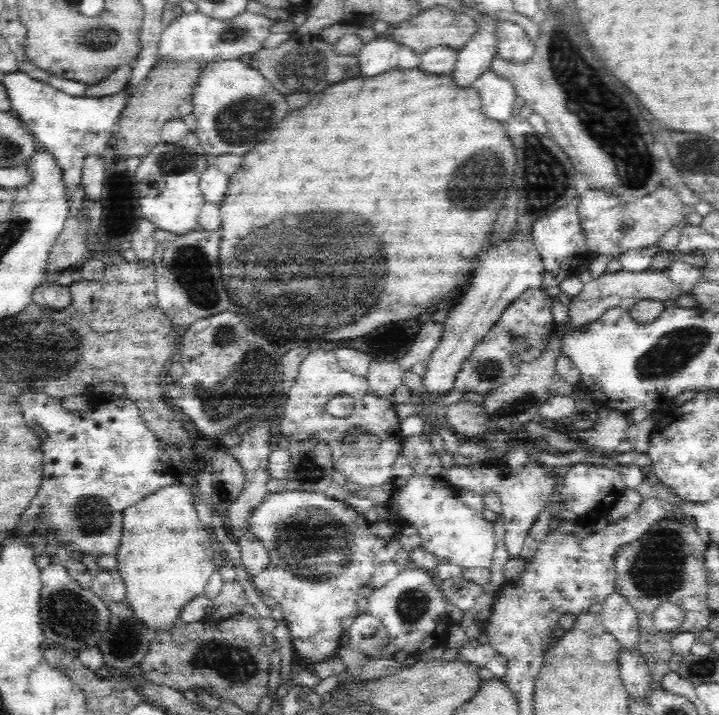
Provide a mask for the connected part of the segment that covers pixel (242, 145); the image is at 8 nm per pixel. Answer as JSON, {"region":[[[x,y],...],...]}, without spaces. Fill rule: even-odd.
{"region":[[[239,59],[207,62],[204,65],[204,70],[193,88],[193,113],[197,122],[196,137],[205,155],[212,161],[228,154],[243,158],[260,143],[260,140],[266,140],[268,132],[290,112],[286,106],[286,98],[282,92],[272,88],[272,84],[262,76],[260,71],[252,68],[250,64],[242,63]]]}

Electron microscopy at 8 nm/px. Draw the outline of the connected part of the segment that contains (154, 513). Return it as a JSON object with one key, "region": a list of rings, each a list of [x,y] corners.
{"region":[[[182,482],[159,488],[123,512],[121,542],[116,557],[118,571],[126,583],[125,602],[133,609],[137,620],[155,632],[168,632],[176,626],[184,605],[205,592],[210,576],[217,571],[219,558],[210,542],[209,534],[196,513],[194,488],[190,489]]]}

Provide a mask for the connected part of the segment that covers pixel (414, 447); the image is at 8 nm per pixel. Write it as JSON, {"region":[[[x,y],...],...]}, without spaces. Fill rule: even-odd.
{"region":[[[423,434],[403,437],[401,454],[407,458],[416,475],[440,477],[444,471],[431,440]]]}

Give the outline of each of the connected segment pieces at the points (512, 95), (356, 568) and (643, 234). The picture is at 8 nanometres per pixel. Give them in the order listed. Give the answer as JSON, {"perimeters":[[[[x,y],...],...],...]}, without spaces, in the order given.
{"perimeters":[[[[490,70],[481,74],[473,85],[480,93],[482,111],[488,119],[506,124],[512,117],[512,110],[516,104],[517,94],[512,83]]],[[[285,490],[277,493],[269,494],[264,497],[264,500],[258,503],[249,516],[247,524],[247,532],[252,536],[255,536],[258,540],[261,540],[268,549],[270,555],[270,564],[264,572],[258,574],[258,576],[250,577],[253,586],[258,590],[259,594],[267,594],[270,598],[274,599],[274,602],[280,606],[284,621],[286,621],[288,628],[290,629],[290,636],[292,636],[292,647],[294,650],[294,656],[300,659],[303,664],[303,670],[313,669],[318,663],[325,662],[325,659],[336,655],[341,648],[341,637],[343,635],[342,623],[347,618],[352,616],[358,617],[358,612],[354,610],[354,602],[360,600],[360,588],[364,588],[370,580],[372,575],[376,572],[376,569],[386,562],[392,562],[394,555],[401,549],[400,543],[398,543],[396,535],[390,539],[378,538],[374,536],[368,528],[367,520],[358,512],[354,511],[348,504],[344,504],[344,501],[333,499],[326,496],[324,493],[316,491],[300,491],[300,490]]],[[[660,186],[655,192],[636,203],[622,203],[603,191],[591,189],[585,191],[580,196],[577,212],[586,248],[596,259],[596,262],[590,266],[592,278],[600,278],[607,274],[608,264],[613,259],[618,260],[619,256],[628,250],[656,245],[667,230],[683,220],[683,206],[678,192],[664,186]]]]}

